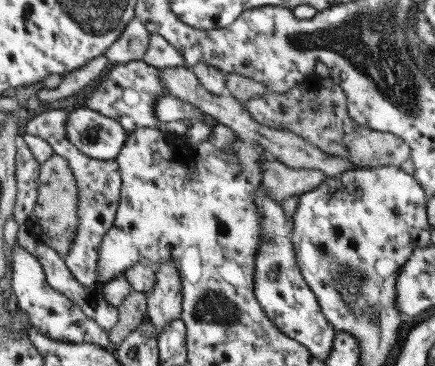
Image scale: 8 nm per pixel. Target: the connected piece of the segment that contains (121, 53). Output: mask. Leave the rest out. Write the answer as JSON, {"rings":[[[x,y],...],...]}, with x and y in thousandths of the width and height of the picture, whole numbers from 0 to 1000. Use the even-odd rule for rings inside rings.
{"rings":[[[303,49],[264,120],[241,139],[239,153],[257,175],[283,175],[301,167],[329,167],[345,117],[349,93],[338,82],[336,66],[320,52]]]}

